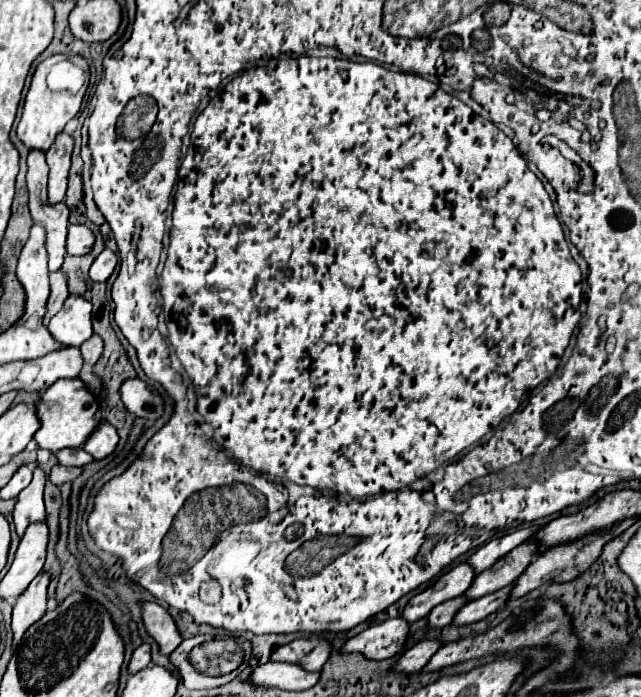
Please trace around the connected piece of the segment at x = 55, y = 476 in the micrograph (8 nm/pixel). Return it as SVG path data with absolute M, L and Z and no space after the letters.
M53 465L49 473L49 481L55 485L63 485L65 481L73 481L81 473L79 467L63 467L63 465Z

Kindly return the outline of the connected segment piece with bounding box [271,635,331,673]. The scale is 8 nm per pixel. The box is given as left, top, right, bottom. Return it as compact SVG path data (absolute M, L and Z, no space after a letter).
M317 635L309 639L295 639L293 643L297 643L297 649L293 649L291 645L283 645L271 655L271 661L295 661L297 665L303 665L303 669L307 669L309 673L315 673L323 667L331 651L329 643L321 641Z

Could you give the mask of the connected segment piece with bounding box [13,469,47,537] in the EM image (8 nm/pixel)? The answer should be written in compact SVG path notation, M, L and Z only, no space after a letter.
M35 469L33 481L17 495L17 503L13 509L13 521L15 521L15 531L19 537L31 523L45 521L45 507L43 507L45 481L47 481L47 475L41 469Z

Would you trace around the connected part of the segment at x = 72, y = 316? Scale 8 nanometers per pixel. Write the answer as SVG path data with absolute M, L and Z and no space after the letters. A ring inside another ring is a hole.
M69 295L63 309L49 321L49 333L59 345L79 347L91 335L91 303L81 295Z

